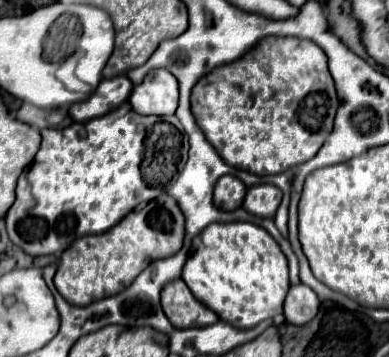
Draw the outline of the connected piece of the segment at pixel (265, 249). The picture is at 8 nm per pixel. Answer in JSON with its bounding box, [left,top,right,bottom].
[182,222,290,330]

